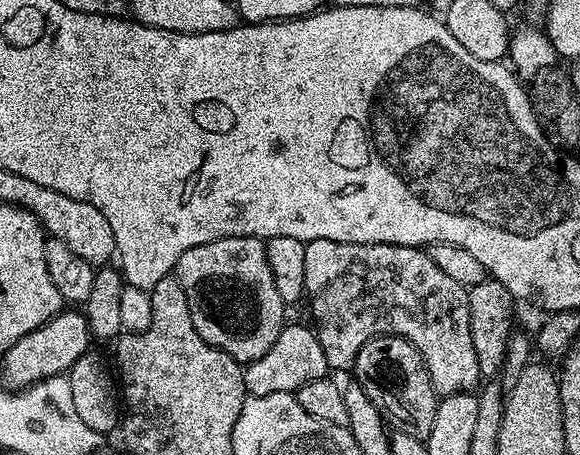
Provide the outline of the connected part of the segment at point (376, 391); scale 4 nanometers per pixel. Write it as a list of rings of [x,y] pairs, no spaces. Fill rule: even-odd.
[[[397,335],[374,337],[360,347],[352,373],[358,376],[356,383],[370,396],[372,403],[376,403],[378,410],[391,422],[394,420],[401,432],[423,439],[430,434],[440,398],[434,392],[422,353],[416,351],[412,343]]]

